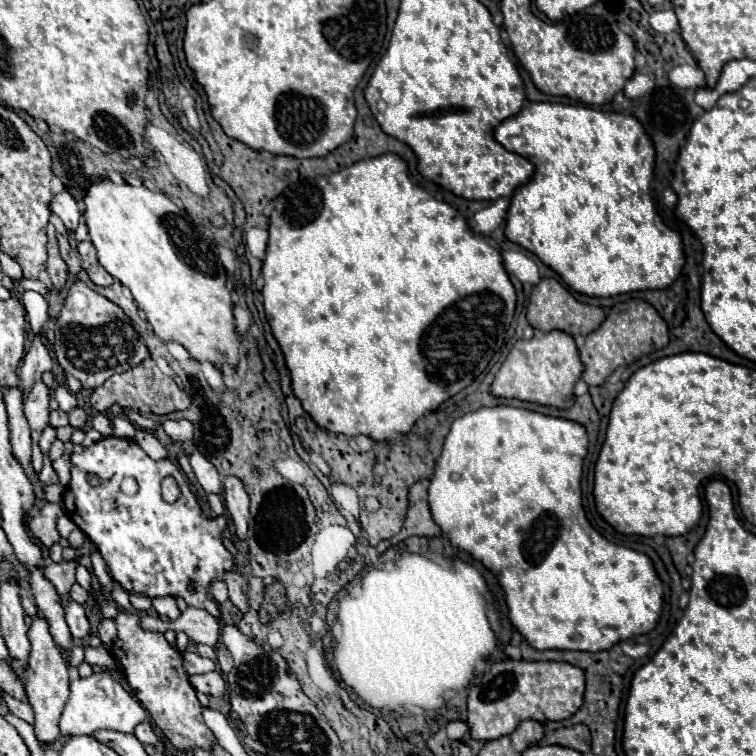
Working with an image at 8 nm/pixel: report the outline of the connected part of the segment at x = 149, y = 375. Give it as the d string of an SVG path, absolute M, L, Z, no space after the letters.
M151 358L145 360L143 364L135 366L129 372L111 376L101 388L95 388L91 398L99 398L99 412L107 410L111 404L119 404L121 408L131 408L137 412L169 414L175 410L185 410L191 404L191 400L187 400L187 394L177 386L177 382L173 378L165 376Z

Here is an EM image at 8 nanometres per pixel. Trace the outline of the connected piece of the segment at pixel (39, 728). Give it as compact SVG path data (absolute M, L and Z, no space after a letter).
M37 614L29 626L29 642L31 642L31 658L29 658L29 672L25 676L25 692L27 700L33 706L35 712L35 734L39 744L51 742L59 738L59 718L63 712L63 706L69 696L69 672L67 662L63 656L63 650L55 644L53 636L49 634L49 622L45 616Z

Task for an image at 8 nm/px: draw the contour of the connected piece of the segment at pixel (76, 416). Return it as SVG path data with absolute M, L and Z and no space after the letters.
M75 408L75 410L69 414L69 426L71 426L73 430L83 428L83 426L85 426L85 420L87 420L87 414L85 414L83 408Z

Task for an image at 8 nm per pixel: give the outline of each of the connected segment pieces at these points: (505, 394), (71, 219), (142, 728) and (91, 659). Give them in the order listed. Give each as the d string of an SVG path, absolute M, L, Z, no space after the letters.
M559 330L553 332L535 332L531 340L519 340L505 362L501 364L495 380L491 384L491 396L495 398L515 398L531 404L553 406L557 410L565 410L575 402L573 386L581 378L583 364L579 360L579 352L575 340Z
M63 190L63 192L59 192L59 194L55 194L51 198L49 210L63 220L67 230L75 230L77 228L79 218L81 218L81 210L79 210L75 198L67 190Z
M147 720L141 722L141 724L135 728L133 734L139 738L141 744L155 744L155 742L157 742L157 736L155 736L155 732L153 732L153 728L151 728L151 724L149 724Z
M101 644L99 648L91 648L85 646L85 662L87 664L97 664L97 666L107 666L107 668L115 668L115 660L109 652L109 648L105 644Z

